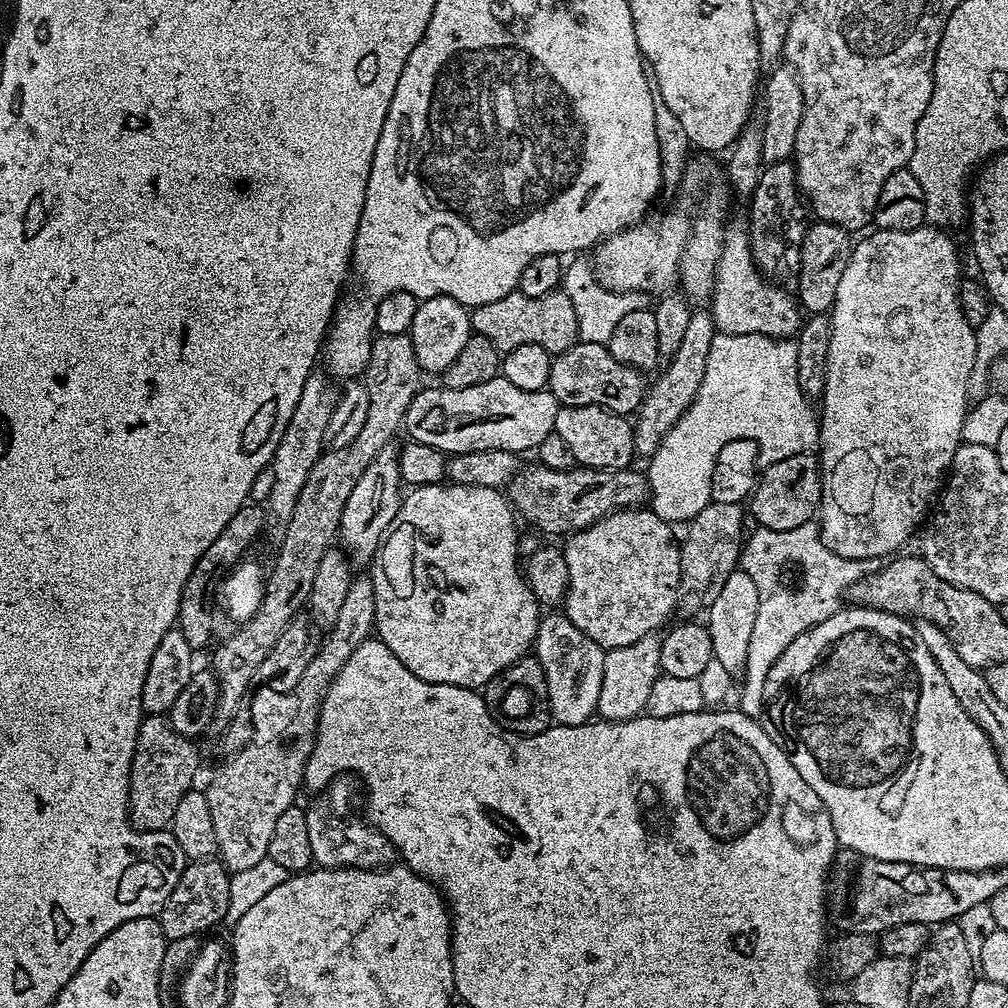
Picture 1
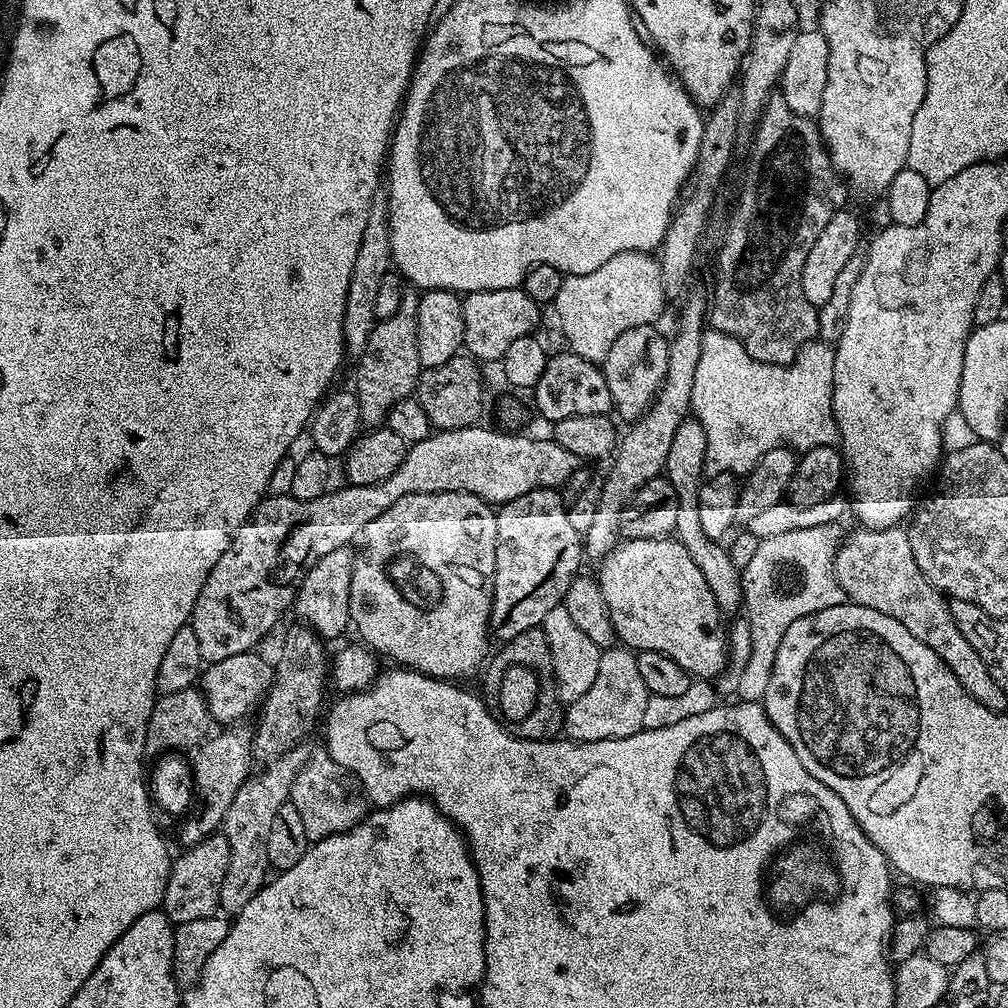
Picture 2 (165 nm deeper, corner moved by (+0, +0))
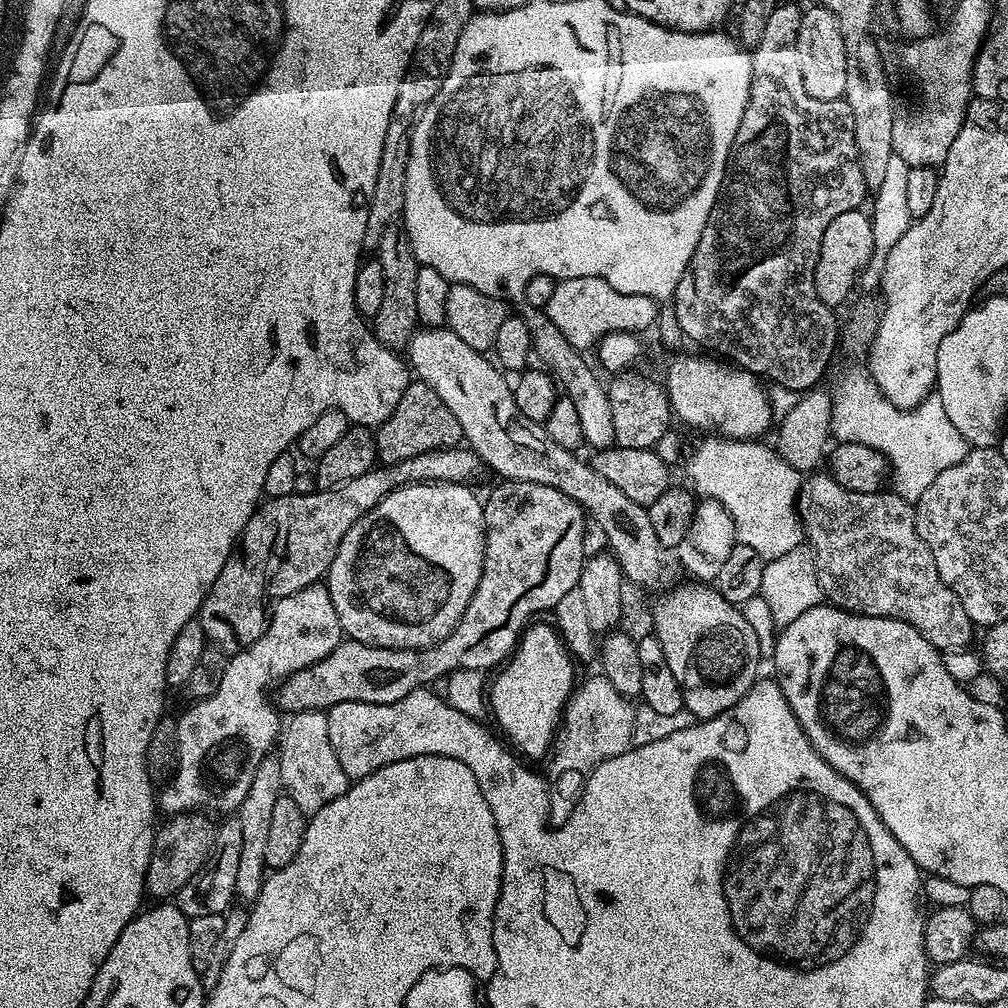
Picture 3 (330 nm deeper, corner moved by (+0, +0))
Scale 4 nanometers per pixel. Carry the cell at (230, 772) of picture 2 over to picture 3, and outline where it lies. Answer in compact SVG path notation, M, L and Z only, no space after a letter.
M181 812L179 816L165 819L155 829L156 837L150 850L150 862L144 875L144 886L149 897L157 896L160 902L175 897L176 893L198 874L198 870L211 854L216 841L217 825L212 824L213 817L199 812Z

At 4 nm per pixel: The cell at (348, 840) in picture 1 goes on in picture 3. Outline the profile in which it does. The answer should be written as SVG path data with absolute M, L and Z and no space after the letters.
M306 710L291 713L282 728L278 759L282 770L284 792L291 800L298 802L298 806L306 814L322 810L322 806L334 802L334 798L338 798L348 790L350 777L342 770L342 762L338 762L334 746L330 746L327 711Z

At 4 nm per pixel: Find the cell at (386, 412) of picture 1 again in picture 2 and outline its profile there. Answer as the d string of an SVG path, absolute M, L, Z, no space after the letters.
M405 290L402 302L398 302L398 310L390 314L390 318L376 321L364 353L358 358L360 369L356 372L354 391L360 398L360 418L365 425L383 425L389 412L416 391L416 380L422 371L416 337L419 301L420 296L415 291Z

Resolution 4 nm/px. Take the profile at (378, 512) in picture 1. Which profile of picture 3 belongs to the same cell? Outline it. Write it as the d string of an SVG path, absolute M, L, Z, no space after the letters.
M327 583L311 584L273 604L268 618L268 629L262 634L262 638L227 657L225 673L222 674L222 680L214 694L189 703L189 708L184 713L179 713L174 753L176 777L161 792L159 789L159 811L168 812L164 814L169 817L179 816L181 812L235 813L246 798L246 790L250 790L250 782L254 782L254 772L273 751L282 732L281 713L270 699L274 686L298 670L310 668L314 662L326 658L330 650L338 647L341 639L338 610L334 610Z

